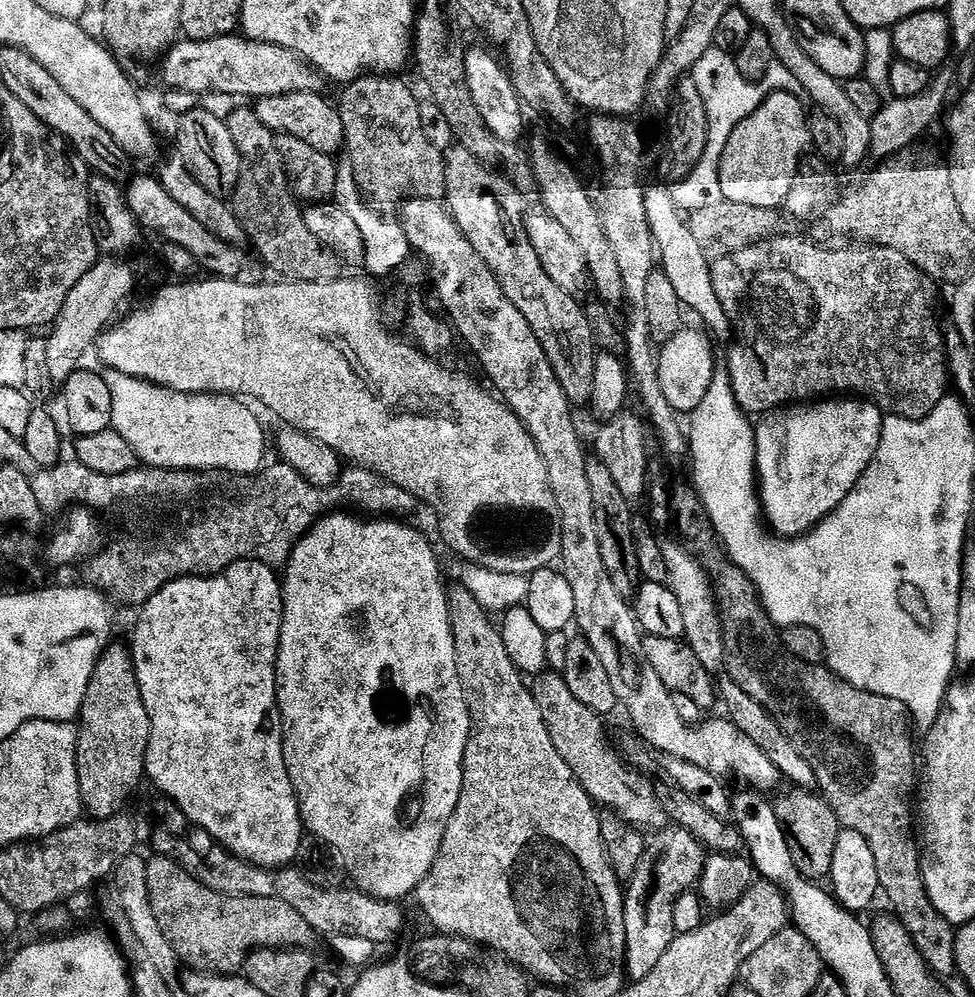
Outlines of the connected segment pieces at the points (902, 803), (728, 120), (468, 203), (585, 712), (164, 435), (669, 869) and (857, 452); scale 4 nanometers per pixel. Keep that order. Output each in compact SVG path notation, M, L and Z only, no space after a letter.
M723 555L720 556L716 556L712 560L710 581L712 591L715 593L716 611L720 617L720 630L724 635L724 668L726 669L726 675L734 682L738 682L738 686L742 686L742 690L746 690L746 694L750 694L750 698L754 698L754 702L758 702L758 706L762 706L762 710L766 710L772 716L772 720L778 726L778 730L782 730L782 734L786 734L790 746L794 746L796 753L802 758L806 758L806 762L810 762L810 770L814 770L814 778L816 779L816 787L819 795L832 808L841 828L858 830L858 834L862 834L862 838L866 838L866 842L870 842L870 851L874 853L874 862L878 869L878 882L880 883L883 899L886 898L892 903L893 909L891 908L891 911L894 913L896 919L902 922L902 926L906 926L910 938L914 938L914 942L918 946L922 958L928 963L928 967L932 969L933 973L940 978L951 977L957 971L957 929L950 922L946 922L946 918L942 918L942 914L934 908L934 902L930 900L930 894L924 881L922 848L918 843L917 829L914 827L914 797L918 792L918 748L917 745L916 748L912 745L914 724L908 715L906 706L902 706L902 702L894 702L894 698L882 698L878 694L870 694L866 690L858 690L858 686L854 686L850 682L843 680L843 678L838 674L834 674L831 668L824 664L807 664L798 658L794 658L794 654L790 654L784 649L784 644L780 640L781 629L769 618L768 611L764 609L764 604L760 601L760 595L752 579L738 565L732 563L731 560L725 558Z
M734 59L728 64L695 64L690 77L697 84L698 92L702 96L710 134L706 138L706 154L702 154L702 162L694 166L694 170L686 179L675 181L670 188L673 202L684 214L697 212L704 209L705 206L715 206L716 203L725 199L720 181L720 163L722 162L722 150L726 150L726 142L730 142L730 134L734 126L750 118L750 114L754 114L754 110L758 110L758 106L772 92L788 92L792 95L801 93L800 87L797 86L790 72L776 61L770 65L763 79L755 83L748 82L738 72Z
M456 146L447 153L444 169L446 170L446 190L444 200L446 207L455 220L462 234L474 246L474 250L490 266L494 278L502 286L506 298L518 306L518 314L530 322L530 330L534 330L534 338L542 342L542 350L546 350L546 358L566 394L566 398L573 405L587 405L591 398L598 344L594 339L592 324L588 321L585 305L576 301L577 297L571 292L562 290L562 286L555 284L550 274L542 270L542 262L538 262L538 254L534 254L534 246L530 246L530 238L524 229L524 216L520 212L522 197L511 188L499 172L493 172L485 164L480 164L470 150Z
M545 670L531 681L530 687L532 696L538 702L538 710L542 710L546 730L550 730L554 750L562 754L562 762L570 766L574 778L584 787L589 798L597 805L611 809L625 825L632 825L639 830L663 829L669 819L662 810L662 802L658 802L656 797L656 784L643 772L637 772L629 766L615 747L608 748L605 721L597 712L590 710L590 706L574 698L563 675L559 671Z
M113 370L104 380L113 400L110 428L133 447L141 465L193 472L236 472L239 476L255 476L265 467L264 428L243 399L215 392L179 392Z
M665 827L655 833L656 841L649 843L639 866L627 881L624 893L626 918L626 972L633 981L646 978L677 936L674 930L675 904L680 896L693 891L700 883L706 859L706 849L684 828Z
M868 398L800 402L759 417L756 474L762 512L779 536L803 536L821 524L854 490L878 450L885 413Z

